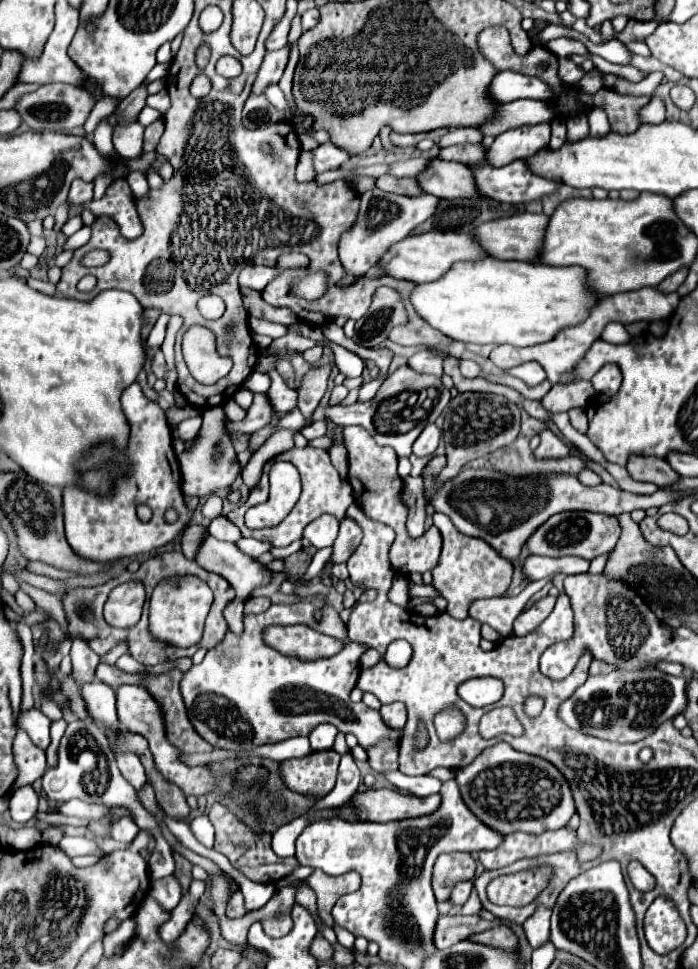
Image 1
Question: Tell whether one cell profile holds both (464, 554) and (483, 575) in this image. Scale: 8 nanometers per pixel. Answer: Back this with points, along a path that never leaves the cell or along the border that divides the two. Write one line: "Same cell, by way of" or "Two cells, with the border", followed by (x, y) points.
Same cell, by way of (477, 579)

